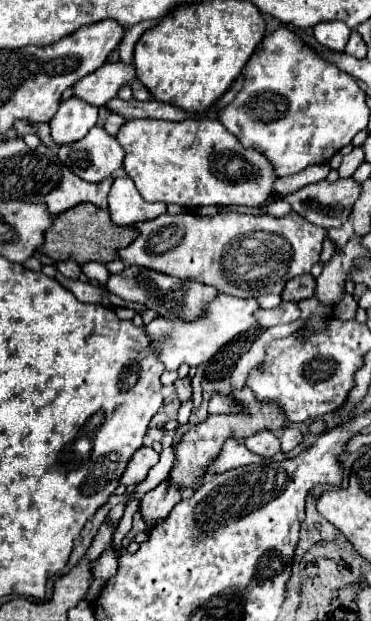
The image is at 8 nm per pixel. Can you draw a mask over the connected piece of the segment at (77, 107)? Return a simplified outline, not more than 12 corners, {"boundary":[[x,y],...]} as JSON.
{"boundary":[[61,102],[51,136],[61,146],[81,140],[97,122],[97,106]]}

